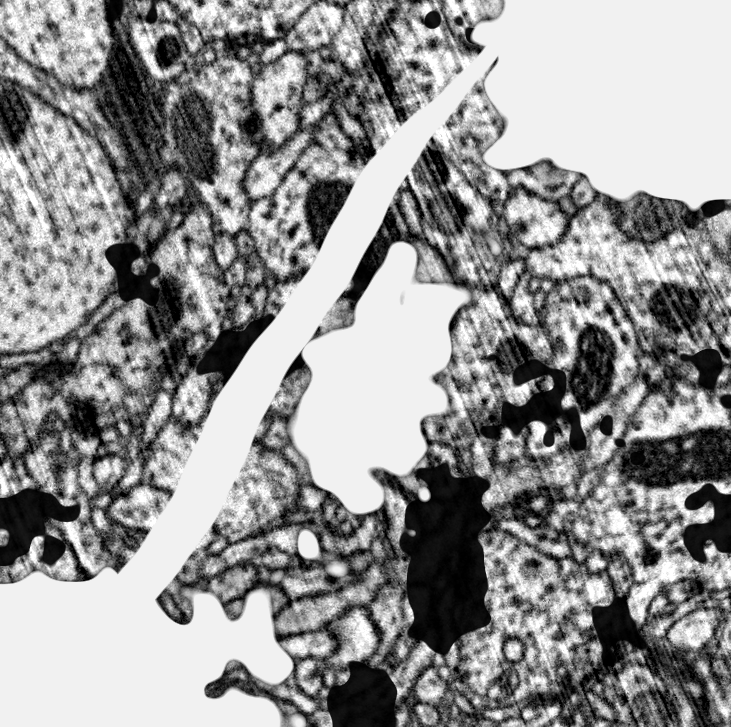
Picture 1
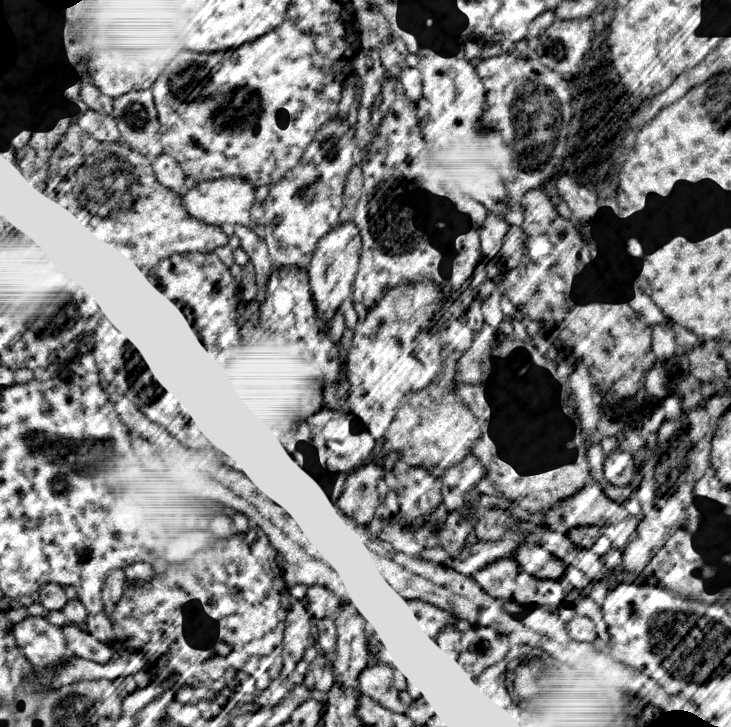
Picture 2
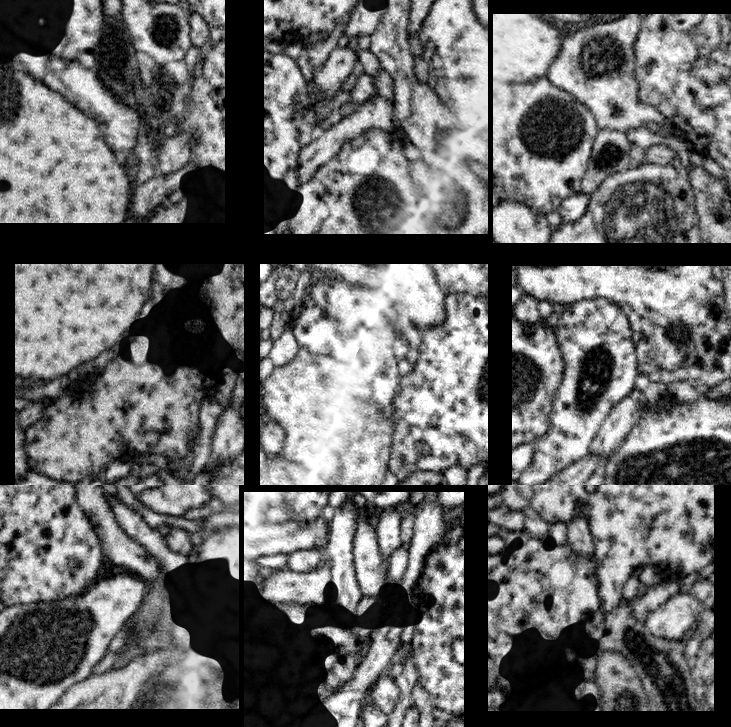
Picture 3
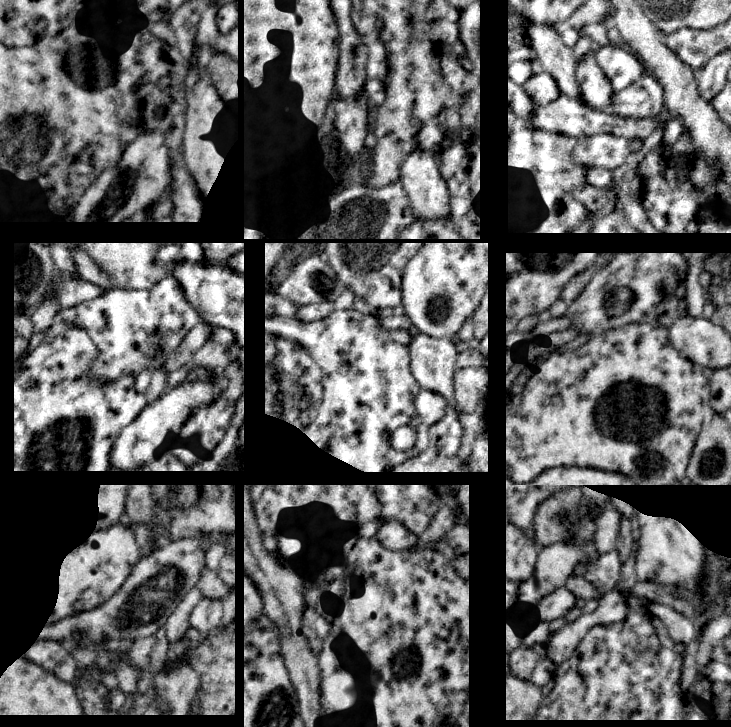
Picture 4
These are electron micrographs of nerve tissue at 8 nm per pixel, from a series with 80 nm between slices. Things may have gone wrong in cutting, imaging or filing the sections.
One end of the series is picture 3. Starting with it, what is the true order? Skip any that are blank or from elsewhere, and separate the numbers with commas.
3, 1, 2, 4

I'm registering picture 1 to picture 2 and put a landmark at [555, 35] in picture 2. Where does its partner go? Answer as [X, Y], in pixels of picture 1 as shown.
[170, 35]

